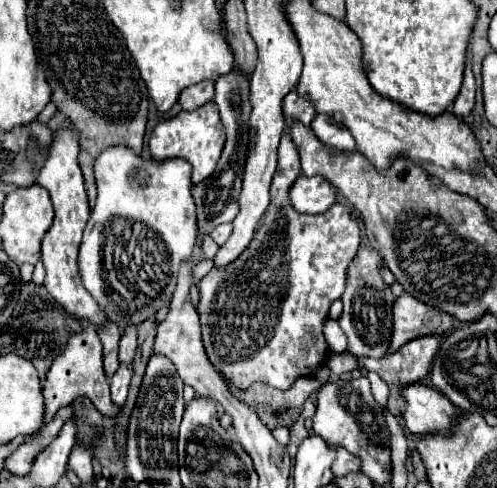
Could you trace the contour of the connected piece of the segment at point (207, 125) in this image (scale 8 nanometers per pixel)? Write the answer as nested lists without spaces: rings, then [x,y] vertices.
[[[210,101],[202,107],[198,107],[196,111],[180,111],[176,117],[160,121],[150,137],[150,153],[156,159],[168,159],[168,157],[184,157],[186,161],[192,163],[194,171],[191,174],[193,185],[208,179],[220,159],[222,147],[226,141],[226,133],[224,133],[224,125],[220,121],[220,113],[216,109],[216,103]]]

